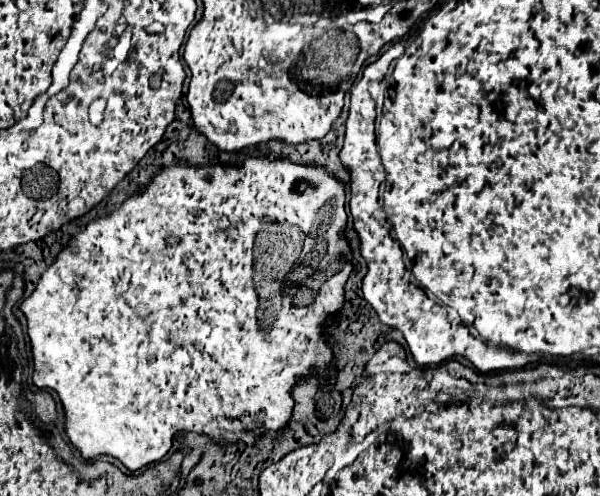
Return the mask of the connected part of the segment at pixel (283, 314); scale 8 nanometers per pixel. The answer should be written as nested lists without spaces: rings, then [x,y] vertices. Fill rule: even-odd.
[[[265,157],[249,158],[243,163],[243,167],[187,167],[187,165],[169,165],[163,167],[163,171],[153,179],[153,183],[139,195],[129,197],[119,209],[115,209],[111,215],[91,221],[83,233],[75,235],[71,245],[63,249],[55,263],[41,275],[39,285],[35,287],[33,295],[27,297],[21,303],[21,311],[27,317],[27,333],[31,339],[31,353],[33,353],[33,383],[37,387],[49,387],[57,391],[61,397],[63,409],[65,409],[65,431],[71,443],[81,451],[83,457],[93,459],[97,455],[113,455],[119,461],[123,461],[131,471],[137,471],[145,467],[147,463],[161,461],[167,451],[171,449],[171,439],[177,431],[195,431],[205,433],[213,437],[219,443],[233,443],[237,439],[243,439],[247,431],[277,431],[283,429],[291,417],[293,399],[291,399],[291,387],[295,381],[303,375],[311,375],[311,369],[317,369],[323,377],[327,377],[333,383],[333,373],[329,373],[329,365],[333,359],[331,349],[327,347],[325,339],[321,337],[321,327],[327,325],[327,315],[337,313],[345,301],[343,297],[343,285],[353,269],[353,255],[347,247],[347,241],[343,241],[343,227],[347,223],[345,213],[345,191],[343,185],[321,165],[293,165],[285,159],[267,163]],[[265,223],[289,223],[297,225],[305,233],[305,247],[299,255],[297,267],[301,267],[301,287],[291,297],[293,303],[283,303],[285,295],[277,293],[271,297],[273,303],[273,315],[275,321],[271,325],[259,323],[259,295],[253,285],[253,247],[257,233],[263,229]]]

